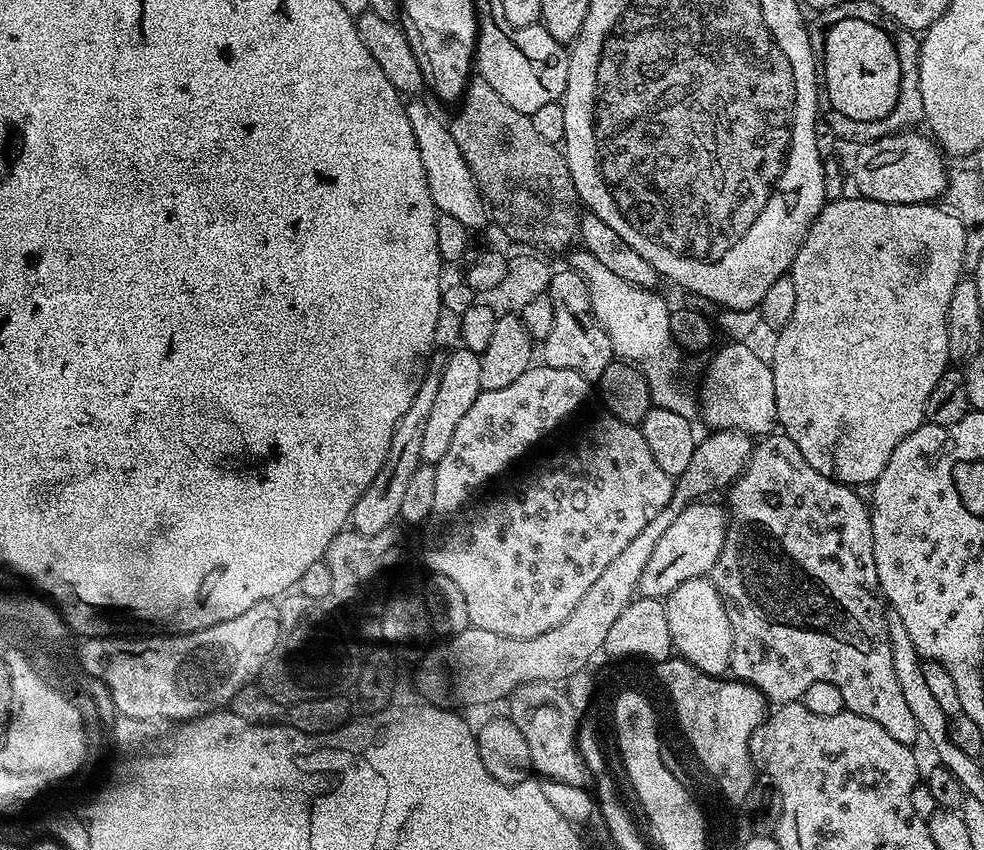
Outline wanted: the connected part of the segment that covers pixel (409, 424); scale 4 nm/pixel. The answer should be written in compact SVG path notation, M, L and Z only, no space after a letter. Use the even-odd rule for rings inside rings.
M436 350L431 353L428 366L418 386L418 394L414 394L406 414L402 414L402 418L398 418L398 426L394 426L394 434L390 438L390 450L386 450L386 458L382 462L382 467L378 469L378 474L374 474L374 482L370 482L370 486L362 490L358 502L354 502L350 521L351 531L378 534L382 530L392 528L400 520L406 485L409 484L414 470L418 470L422 463L420 458L422 433L426 431L426 421L430 419L430 410L434 406L434 397L438 394L438 385L442 382L442 370L446 370L447 361L447 351Z

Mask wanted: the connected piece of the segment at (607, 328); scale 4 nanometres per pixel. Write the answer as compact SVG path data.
M583 250L576 251L571 253L573 256L570 260L570 267L578 274L582 274L582 278L590 290L592 312L596 315L596 320L602 326L602 330L610 338L613 357L634 365L641 372L650 386L650 398L655 407L674 410L674 414L682 414L682 418L695 421L698 416L698 396L693 389L691 392L684 385L684 379L688 376L688 364L684 361L687 360L685 353L676 347L674 338L670 334L670 304L667 304L659 296L659 291L651 288L639 288L618 278L618 274L611 272L607 266L602 266L602 262L598 262L598 258L594 258L594 254Z

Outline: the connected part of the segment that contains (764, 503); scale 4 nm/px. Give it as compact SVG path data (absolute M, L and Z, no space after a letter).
M768 434L764 440L755 445L752 457L744 468L744 473L732 481L732 487L727 489L727 507L730 509L726 542L722 546L722 554L718 554L718 562L712 567L711 575L714 577L716 588L720 597L728 607L728 617L732 627L732 666L731 675L735 679L752 684L764 695L764 699L773 705L791 704L799 701L800 696L810 686L810 682L834 682L838 690L842 690L844 707L849 712L873 719L898 742L909 746L915 745L917 736L921 735L918 722L906 706L906 697L898 686L898 678L894 678L894 658L890 658L890 638L888 637L888 618L886 604L882 599L878 570L874 566L874 534L872 533L872 513L869 505L859 496L855 487L840 484L831 480L826 474L818 474L806 458L802 458L802 450L794 446L794 442L783 434Z

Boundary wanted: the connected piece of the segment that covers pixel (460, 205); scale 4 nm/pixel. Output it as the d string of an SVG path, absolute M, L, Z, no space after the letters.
M412 98L407 101L404 113L410 118L410 130L414 130L414 142L418 142L418 154L422 157L422 170L426 170L426 182L430 186L430 198L436 203L437 212L445 212L458 218L462 226L476 230L486 224L486 205L458 150L458 142L448 132L448 124L440 121L422 101Z

